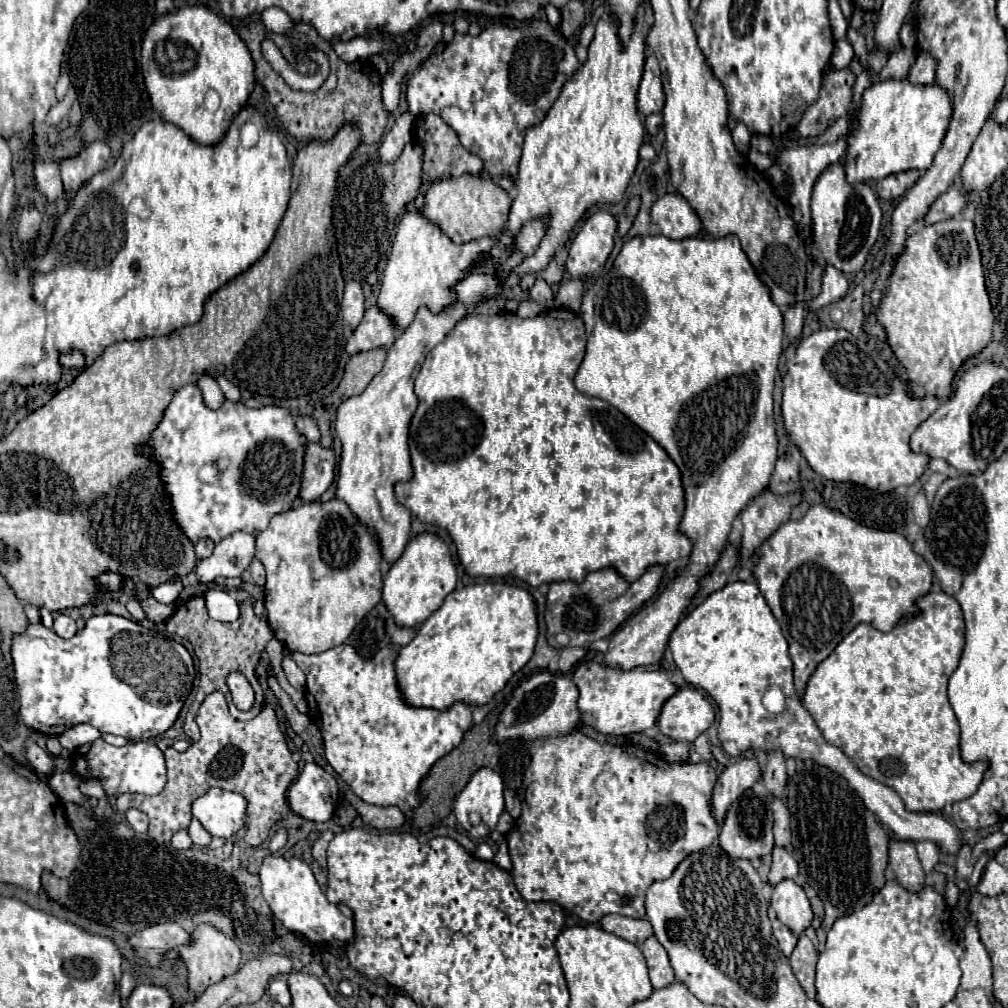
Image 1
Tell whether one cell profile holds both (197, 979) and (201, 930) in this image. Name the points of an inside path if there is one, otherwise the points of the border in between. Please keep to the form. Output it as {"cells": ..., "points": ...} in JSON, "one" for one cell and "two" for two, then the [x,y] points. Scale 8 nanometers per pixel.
{"cells":"one","points":[[202,974]]}

